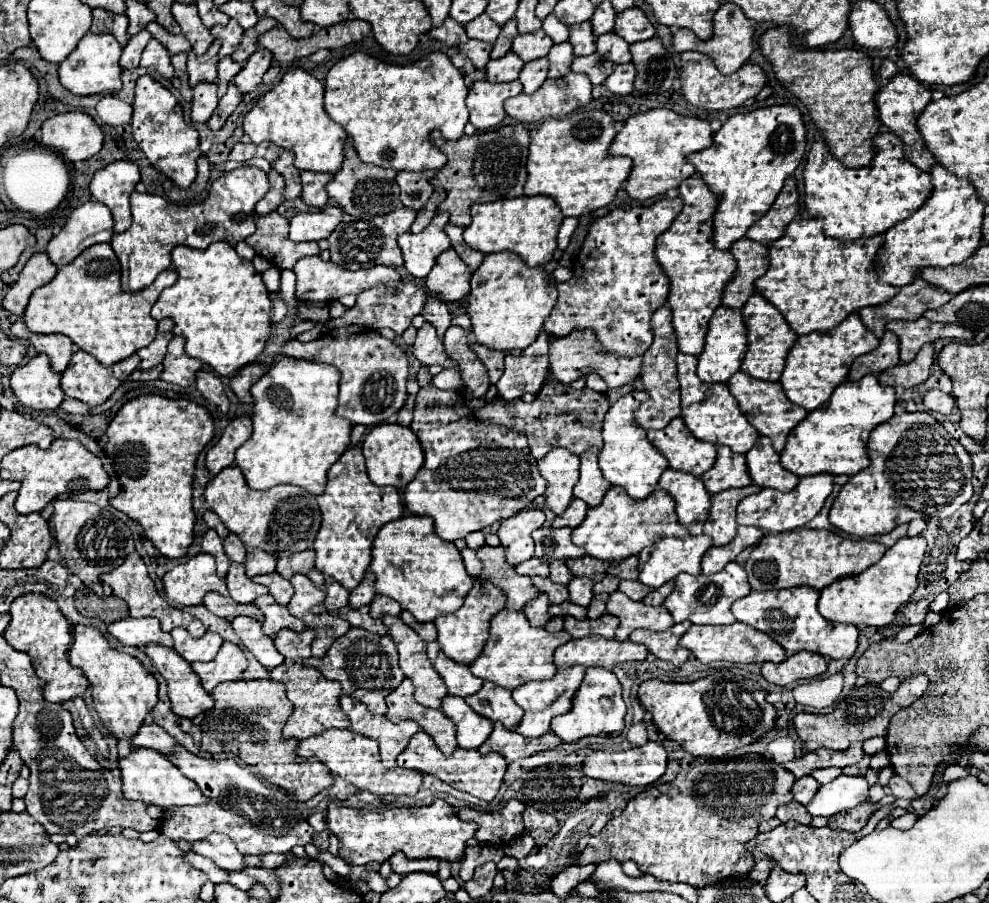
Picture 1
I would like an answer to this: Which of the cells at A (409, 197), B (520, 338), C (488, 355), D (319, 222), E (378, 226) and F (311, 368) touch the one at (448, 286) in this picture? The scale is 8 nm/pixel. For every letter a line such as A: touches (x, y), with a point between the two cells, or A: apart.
A: apart
B: touches (470, 285)
C: apart
D: apart
E: apart
F: apart

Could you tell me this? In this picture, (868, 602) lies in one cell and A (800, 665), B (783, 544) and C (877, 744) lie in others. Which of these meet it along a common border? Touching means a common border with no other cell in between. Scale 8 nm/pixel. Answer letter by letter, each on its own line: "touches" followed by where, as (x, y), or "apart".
A: apart
B: touches (856, 574)
C: apart

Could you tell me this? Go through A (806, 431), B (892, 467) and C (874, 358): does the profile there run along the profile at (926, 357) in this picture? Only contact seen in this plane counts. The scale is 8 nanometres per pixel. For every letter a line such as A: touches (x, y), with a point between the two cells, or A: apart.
A: touches (881, 384)
B: apart
C: touches (889, 368)

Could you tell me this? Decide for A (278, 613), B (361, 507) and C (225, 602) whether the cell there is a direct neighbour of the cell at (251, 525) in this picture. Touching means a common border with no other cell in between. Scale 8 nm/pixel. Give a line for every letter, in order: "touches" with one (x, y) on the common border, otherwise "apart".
A: apart
B: touches (320, 523)
C: apart

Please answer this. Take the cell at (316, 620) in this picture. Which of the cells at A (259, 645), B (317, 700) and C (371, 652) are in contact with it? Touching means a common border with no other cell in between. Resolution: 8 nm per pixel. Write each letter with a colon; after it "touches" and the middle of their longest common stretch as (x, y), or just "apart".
A: apart
B: touches (313, 640)
C: touches (331, 645)

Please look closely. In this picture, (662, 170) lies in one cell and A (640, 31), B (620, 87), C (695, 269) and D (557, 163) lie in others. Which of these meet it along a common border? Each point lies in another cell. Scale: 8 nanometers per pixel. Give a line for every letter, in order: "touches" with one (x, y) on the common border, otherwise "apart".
A: apart
B: apart
C: touches (685, 179)
D: touches (621, 155)

